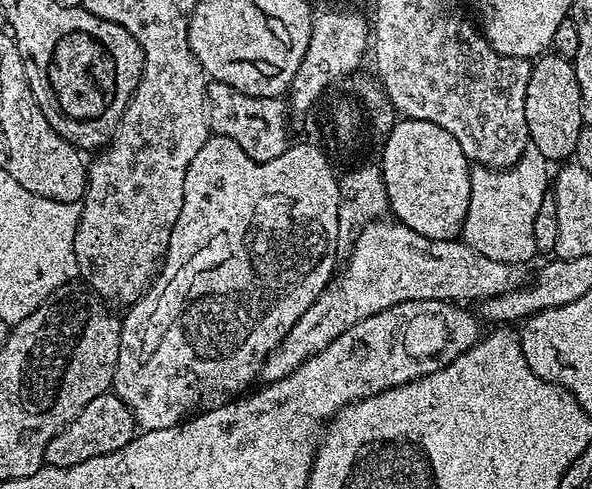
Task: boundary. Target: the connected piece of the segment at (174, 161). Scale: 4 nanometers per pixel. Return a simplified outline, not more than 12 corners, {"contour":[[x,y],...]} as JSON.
{"contour":[[143,76],[90,161],[73,238],[108,305],[147,291],[207,141],[206,107]]}

